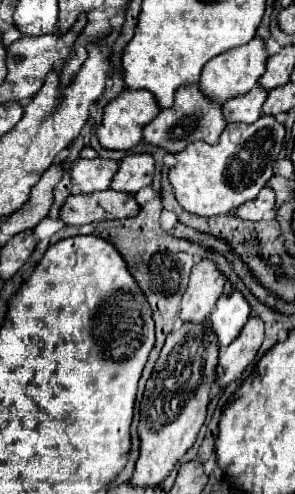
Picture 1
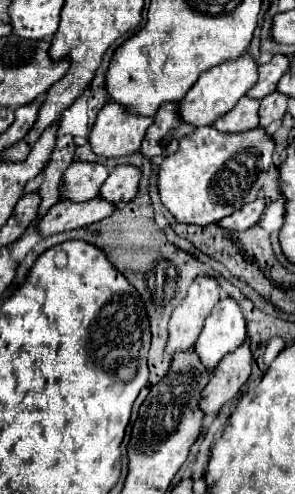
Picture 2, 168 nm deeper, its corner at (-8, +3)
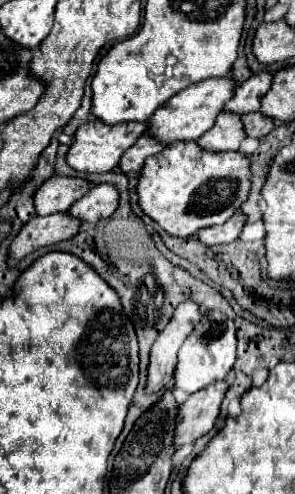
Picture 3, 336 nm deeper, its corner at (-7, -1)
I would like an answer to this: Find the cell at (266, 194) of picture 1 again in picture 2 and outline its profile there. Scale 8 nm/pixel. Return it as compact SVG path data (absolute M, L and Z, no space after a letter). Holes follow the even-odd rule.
M258 197L256 201L252 201L252 205L244 205L236 213L224 217L224 221L218 221L218 225L224 229L230 229L230 231L246 231L248 227L258 223L258 219L264 211L264 205L266 205L266 201L262 197Z

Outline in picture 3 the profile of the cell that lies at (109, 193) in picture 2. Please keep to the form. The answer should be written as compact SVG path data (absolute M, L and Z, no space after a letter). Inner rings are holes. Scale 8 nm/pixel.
M101 183L95 185L83 199L79 199L69 209L69 213L73 217L79 217L85 225L95 225L97 221L111 217L117 205L119 205L119 191L109 183Z

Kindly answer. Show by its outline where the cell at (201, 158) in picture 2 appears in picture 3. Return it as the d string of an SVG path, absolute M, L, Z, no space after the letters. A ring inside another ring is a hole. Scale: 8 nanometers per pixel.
M175 141L165 149L165 153L147 157L139 177L139 185L137 185L139 205L167 233L173 233L175 237L191 237L205 227L229 221L235 215L235 211L247 201L251 191L251 177L253 177L251 159L247 153L241 153L241 151L211 153L201 145L197 145L195 141Z

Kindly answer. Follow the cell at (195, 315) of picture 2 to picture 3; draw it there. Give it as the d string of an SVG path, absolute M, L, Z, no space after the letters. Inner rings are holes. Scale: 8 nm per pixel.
M185 299L169 319L167 327L159 333L157 341L151 349L151 363L149 363L149 379L147 391L155 393L163 387L171 385L173 371L177 365L177 353L187 335L199 323L201 313L199 305L193 299Z

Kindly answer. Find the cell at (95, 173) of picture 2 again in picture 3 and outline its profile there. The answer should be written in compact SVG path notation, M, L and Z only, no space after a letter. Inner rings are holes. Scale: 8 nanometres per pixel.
M53 175L35 193L37 215L67 211L75 201L85 197L89 189L91 189L91 183L87 179Z

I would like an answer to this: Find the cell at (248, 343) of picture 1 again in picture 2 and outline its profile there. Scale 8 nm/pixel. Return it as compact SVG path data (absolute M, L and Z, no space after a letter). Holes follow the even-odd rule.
M242 343L234 353L228 353L216 367L212 379L204 387L200 409L206 415L216 415L224 403L228 403L240 387L248 381L252 369L252 351L248 343Z

